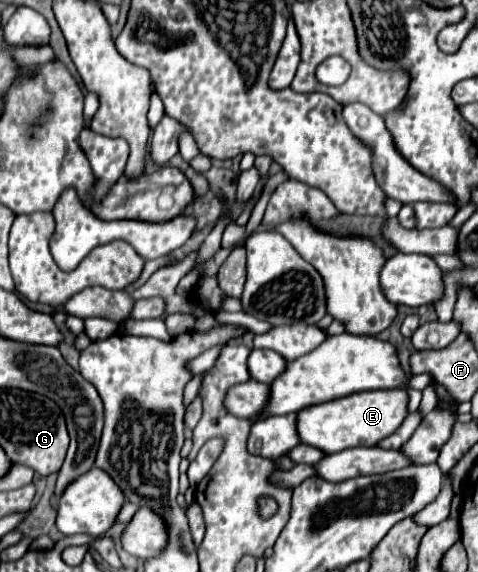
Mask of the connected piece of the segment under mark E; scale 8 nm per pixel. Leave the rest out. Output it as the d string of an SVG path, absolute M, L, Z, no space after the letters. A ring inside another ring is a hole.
M391 389L391 391L361 391L343 399L327 401L323 405L311 405L297 415L299 437L303 443L317 447L325 453L339 453L351 447L373 447L403 423L409 415L407 411L407 391Z

